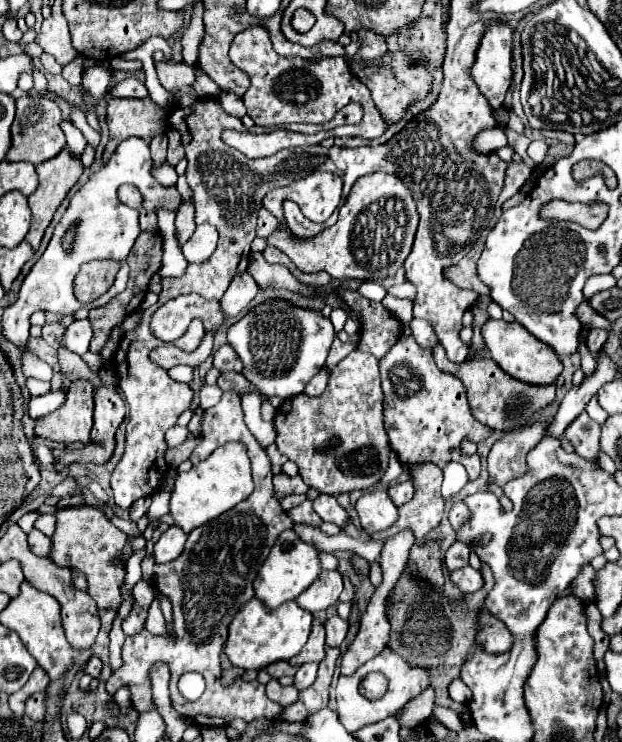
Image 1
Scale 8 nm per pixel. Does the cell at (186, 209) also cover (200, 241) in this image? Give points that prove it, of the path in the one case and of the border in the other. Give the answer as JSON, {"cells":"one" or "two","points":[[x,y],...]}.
{"cells":"two","points":[[181,246],[184,243],[187,243],[188,239],[190,239],[190,237],[194,234],[196,224]]}

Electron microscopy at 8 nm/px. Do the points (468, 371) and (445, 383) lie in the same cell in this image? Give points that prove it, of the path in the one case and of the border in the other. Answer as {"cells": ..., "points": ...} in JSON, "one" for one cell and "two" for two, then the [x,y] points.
{"cells":"two","points":[[432,348],[436,365],[442,371],[451,373],[462,381],[467,389],[467,398],[472,415],[482,425],[489,427],[491,432]]}

